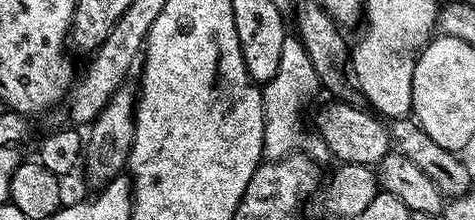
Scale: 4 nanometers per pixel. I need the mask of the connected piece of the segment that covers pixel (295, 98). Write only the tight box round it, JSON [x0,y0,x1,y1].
[262,33,331,164]

